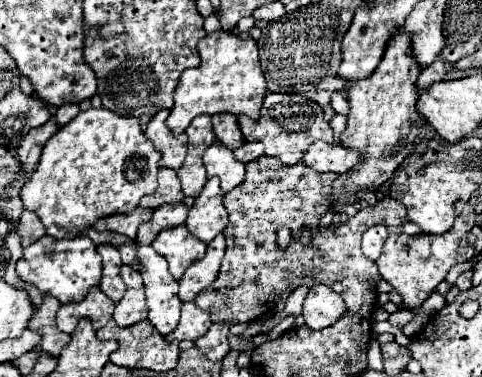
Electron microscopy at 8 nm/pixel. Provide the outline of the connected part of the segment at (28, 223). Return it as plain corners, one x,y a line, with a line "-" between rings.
23,211
19,219
19,235
21,235
21,245
29,247
33,241
41,239
45,235
45,227
41,219
33,211

